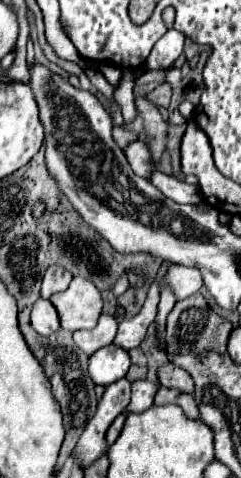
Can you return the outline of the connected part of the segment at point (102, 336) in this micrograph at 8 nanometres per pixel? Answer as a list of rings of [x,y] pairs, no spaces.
[[[103,313],[99,317],[97,327],[89,329],[89,331],[75,331],[73,339],[77,343],[77,347],[81,347],[87,355],[93,355],[97,349],[113,343],[113,337],[117,333],[117,319],[113,315]]]

